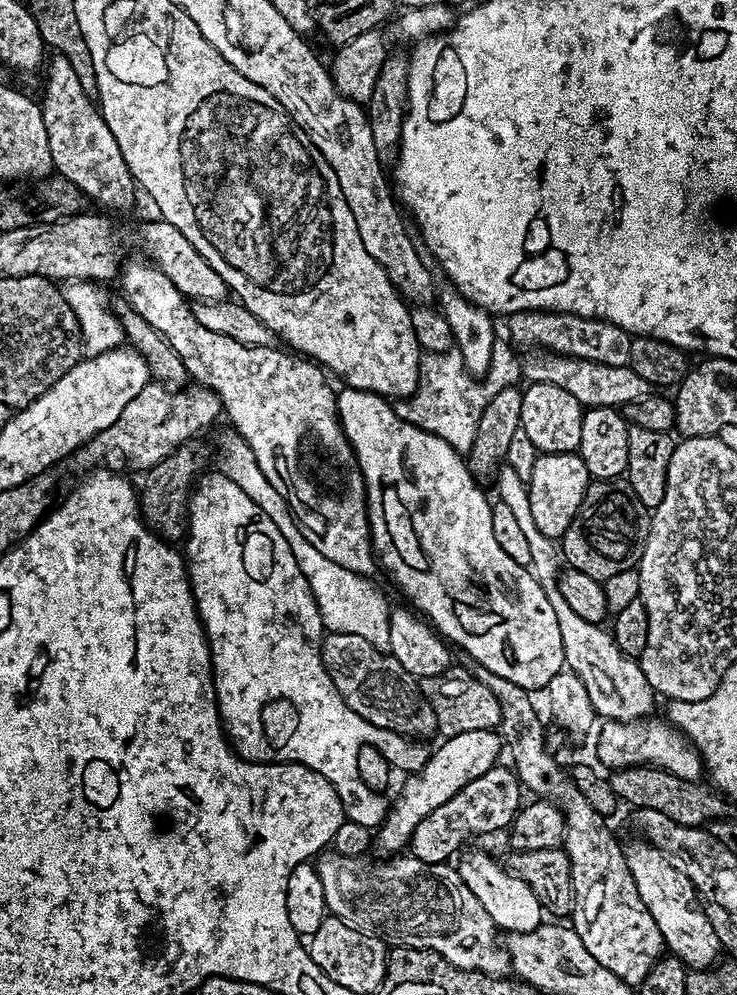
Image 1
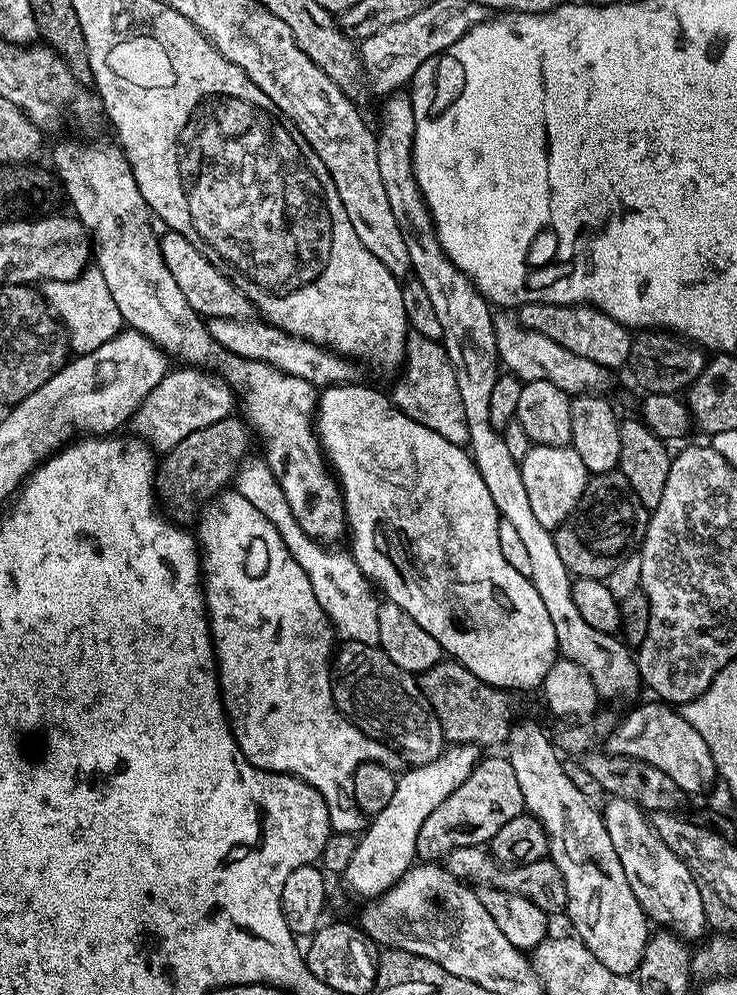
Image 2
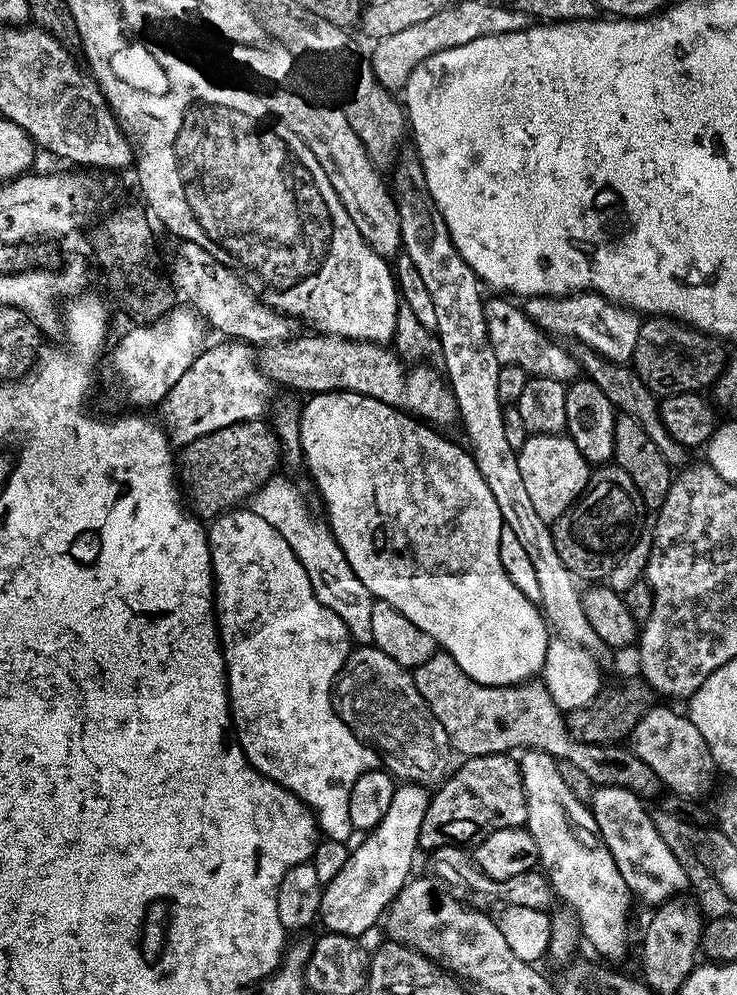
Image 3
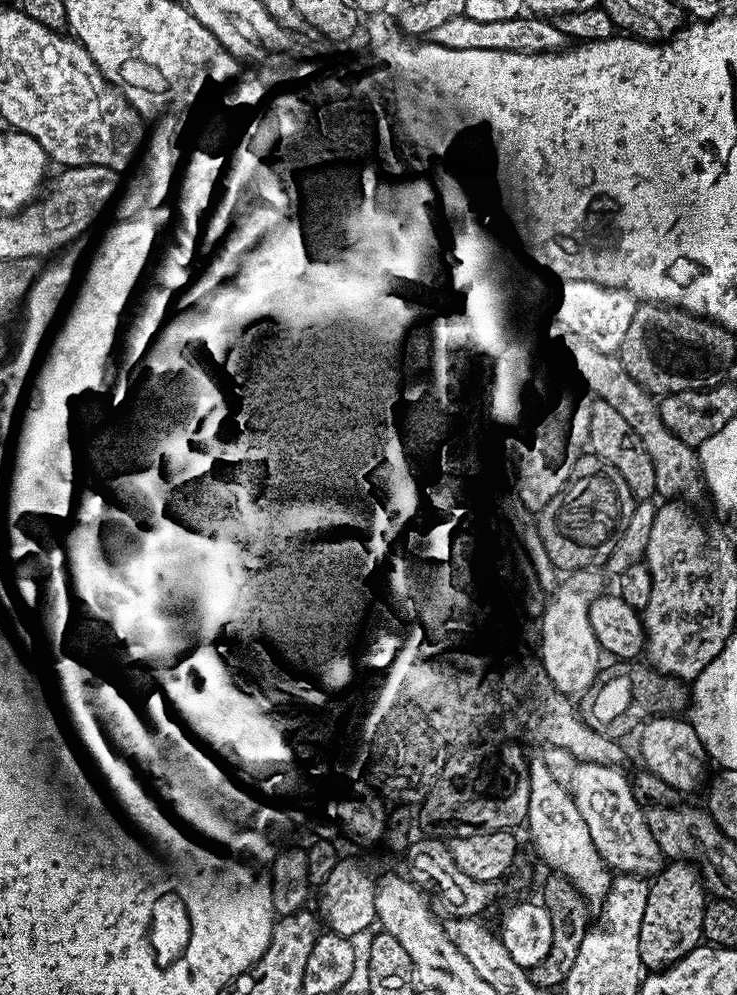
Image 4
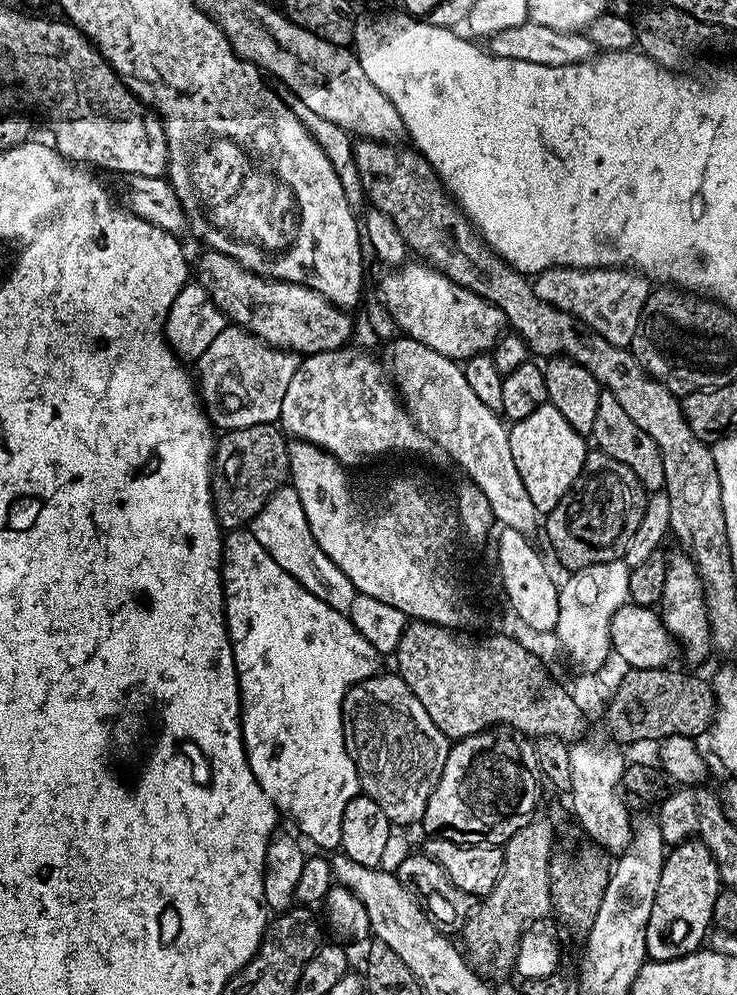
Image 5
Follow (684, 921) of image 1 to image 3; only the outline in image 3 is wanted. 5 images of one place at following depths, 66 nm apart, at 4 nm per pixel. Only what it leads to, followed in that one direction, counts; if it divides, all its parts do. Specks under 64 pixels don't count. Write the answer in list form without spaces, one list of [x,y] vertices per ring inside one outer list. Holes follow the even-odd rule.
[[[600,786],[595,789],[590,807],[596,823],[596,831],[604,839],[604,844],[614,854],[614,862],[633,897],[645,900],[651,906],[659,906],[665,900],[679,897],[683,888],[689,887],[686,870],[674,858],[670,846],[658,834],[652,812],[644,809],[645,801],[625,788]]]

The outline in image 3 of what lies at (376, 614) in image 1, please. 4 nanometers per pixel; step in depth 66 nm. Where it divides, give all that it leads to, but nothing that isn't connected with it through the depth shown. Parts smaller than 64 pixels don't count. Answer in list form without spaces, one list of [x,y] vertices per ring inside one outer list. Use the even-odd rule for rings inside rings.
[[[273,478],[260,487],[251,501],[251,511],[256,512],[270,526],[274,526],[286,538],[290,550],[302,562],[302,566],[308,572],[308,577],[312,583],[312,588],[316,591],[316,596],[342,622],[346,622],[348,632],[357,645],[364,646],[372,639],[370,630],[370,610],[372,609],[373,597],[366,586],[354,574],[350,562],[342,554],[338,542],[332,536],[327,523],[315,520],[310,513],[304,509],[304,496],[288,480]],[[256,500],[256,501],[255,501]],[[253,503],[253,504],[252,504]]]

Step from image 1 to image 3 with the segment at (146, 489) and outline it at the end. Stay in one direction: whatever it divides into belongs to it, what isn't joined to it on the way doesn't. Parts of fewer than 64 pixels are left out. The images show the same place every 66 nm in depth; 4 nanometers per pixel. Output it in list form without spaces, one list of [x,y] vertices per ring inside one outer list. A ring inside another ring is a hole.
[[[263,419],[243,420],[222,430],[214,430],[179,449],[178,480],[191,511],[201,521],[211,522],[217,516],[243,505],[240,503],[244,499],[247,501],[259,492],[264,483],[277,475],[276,467],[280,460],[282,464],[280,438],[271,423],[264,423]]]

